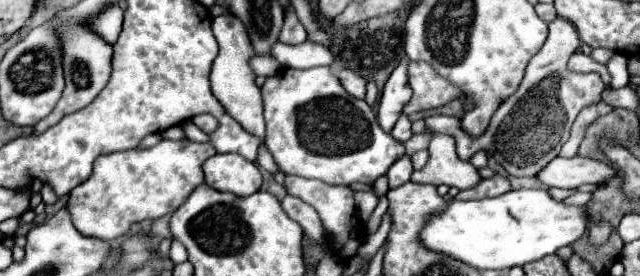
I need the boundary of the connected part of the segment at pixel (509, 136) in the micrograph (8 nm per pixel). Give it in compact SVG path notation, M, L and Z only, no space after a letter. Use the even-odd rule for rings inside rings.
M563 18L549 22L549 36L545 46L531 58L517 92L509 96L493 114L487 132L483 132L481 136L469 136L461 128L461 120L449 116L429 116L425 118L425 128L429 128L429 132L453 136L461 160L469 160L475 152L485 150L487 156L493 156L497 164L507 170L507 174L537 176L541 168L545 168L553 158L559 156L561 146L569 140L569 132L577 114L585 106L601 102L601 92L605 90L599 74L587 74L585 92L585 74L575 74L567 68L567 60L577 48L579 36L573 24ZM509 116L513 116L513 120Z

